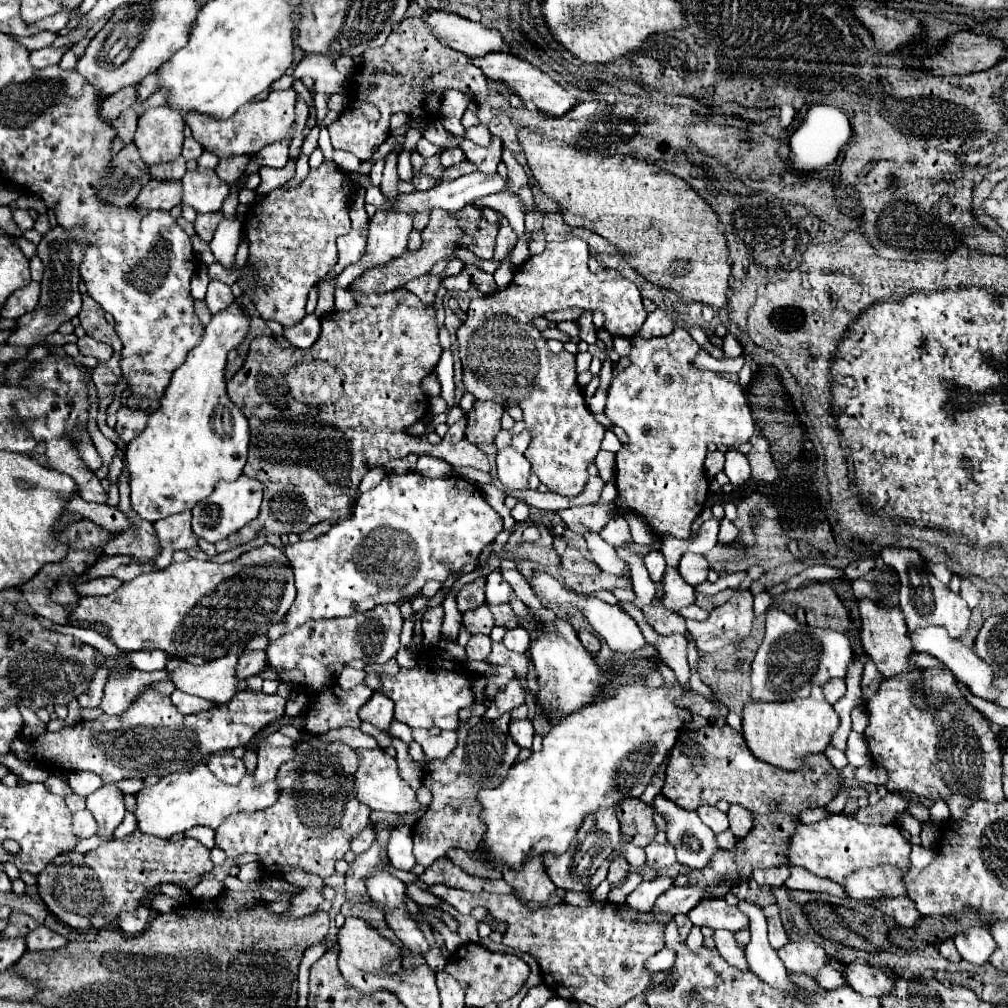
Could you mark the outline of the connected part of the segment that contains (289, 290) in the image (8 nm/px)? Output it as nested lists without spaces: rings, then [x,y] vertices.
[[[323,163],[319,169],[311,169],[309,177],[295,189],[283,191],[283,189],[273,189],[263,197],[261,203],[251,205],[249,213],[245,215],[245,225],[247,225],[247,239],[249,239],[249,261],[257,265],[257,273],[241,277],[241,285],[247,285],[249,281],[255,281],[257,287],[251,289],[251,299],[255,301],[255,307],[259,315],[269,321],[277,321],[283,327],[291,327],[299,323],[305,317],[305,301],[309,289],[323,279],[333,265],[337,263],[337,247],[335,239],[351,231],[351,221],[347,215],[347,207],[351,205],[351,183],[349,175],[341,171],[335,163],[327,165]]]

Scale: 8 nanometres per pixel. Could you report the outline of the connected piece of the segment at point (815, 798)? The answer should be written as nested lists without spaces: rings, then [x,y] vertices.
[[[705,725],[701,729],[683,727],[679,731],[671,749],[667,779],[661,793],[687,810],[715,805],[719,799],[725,799],[751,811],[753,827],[747,837],[737,841],[759,841],[759,869],[769,869],[789,865],[787,841],[791,841],[791,833],[795,833],[795,825],[799,825],[799,813],[809,805],[811,809],[825,807],[841,787],[843,779],[839,777],[839,771],[823,753],[809,755],[801,771],[785,771],[753,757],[743,735],[729,725],[723,725],[721,729]]]

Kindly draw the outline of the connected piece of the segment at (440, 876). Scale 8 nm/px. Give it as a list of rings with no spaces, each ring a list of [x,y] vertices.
[[[441,857],[435,861],[431,867],[427,867],[421,875],[419,881],[427,885],[435,883],[445,883],[447,887],[457,887],[465,891],[493,891],[493,893],[513,893],[511,887],[503,879],[479,879],[473,875],[467,875],[463,869],[453,865],[449,859]]]

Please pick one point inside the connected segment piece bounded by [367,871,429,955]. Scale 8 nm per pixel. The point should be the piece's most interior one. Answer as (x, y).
(389, 892)

